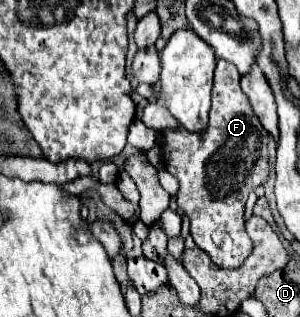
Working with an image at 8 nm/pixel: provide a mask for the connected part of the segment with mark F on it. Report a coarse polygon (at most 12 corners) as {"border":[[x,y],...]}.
{"border":[[216,64],[208,128],[162,132],[196,246],[220,268],[252,252],[248,194],[270,134]]}

